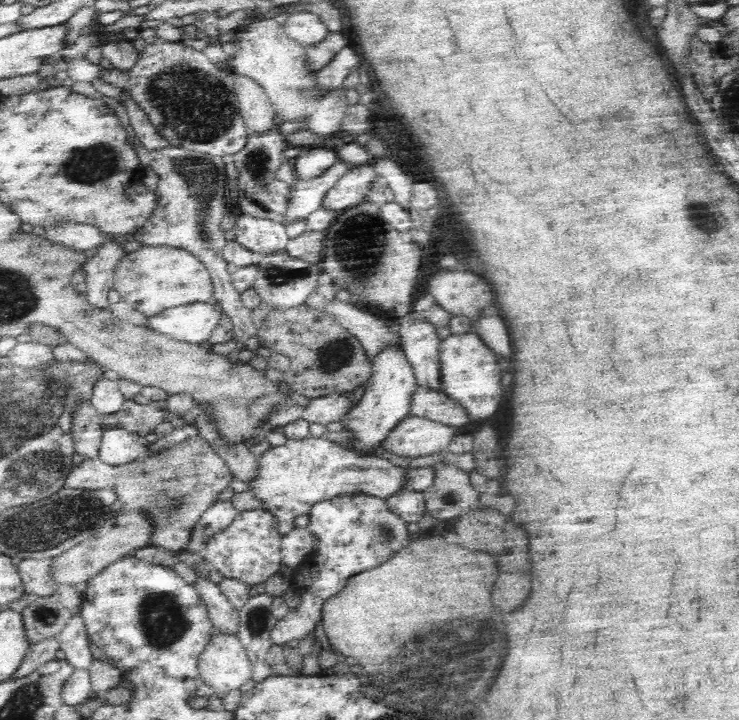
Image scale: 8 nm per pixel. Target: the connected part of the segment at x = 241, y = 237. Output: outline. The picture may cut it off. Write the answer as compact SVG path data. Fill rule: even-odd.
M238 214L232 230L236 234L235 239L257 255L282 250L289 241L281 222L257 216Z

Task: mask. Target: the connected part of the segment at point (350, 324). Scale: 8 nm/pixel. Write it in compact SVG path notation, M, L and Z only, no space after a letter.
M336 298L323 302L321 311L331 316L338 324L347 328L363 344L370 360L373 354L388 340L396 340L395 321L376 317L365 306L355 305Z

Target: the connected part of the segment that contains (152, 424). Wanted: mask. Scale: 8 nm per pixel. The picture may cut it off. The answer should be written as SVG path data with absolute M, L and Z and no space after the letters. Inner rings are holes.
M126 399L116 416L118 428L138 435L146 435L153 432L157 424L167 419L167 412L162 404L140 404L136 400Z

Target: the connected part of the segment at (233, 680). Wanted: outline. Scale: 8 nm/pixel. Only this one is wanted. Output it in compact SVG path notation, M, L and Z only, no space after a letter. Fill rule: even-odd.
M214 631L199 656L200 677L216 692L240 689L252 677L252 663L238 633Z

